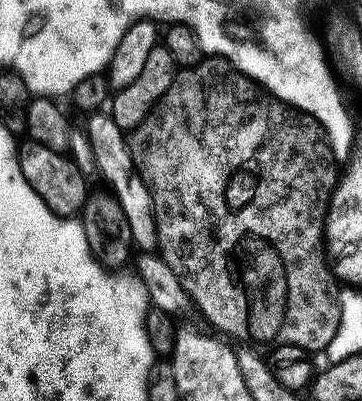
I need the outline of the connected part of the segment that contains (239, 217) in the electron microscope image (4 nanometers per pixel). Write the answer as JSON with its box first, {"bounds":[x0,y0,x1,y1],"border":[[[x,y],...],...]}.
{"bounds":[128,57,342,353],"border":[[[204,57],[195,67],[179,70],[172,85],[168,85],[168,93],[164,93],[164,97],[160,97],[148,117],[144,117],[144,121],[140,121],[140,125],[129,132],[128,146],[133,170],[141,175],[154,197],[154,218],[158,220],[158,243],[164,251],[163,258],[172,273],[176,273],[180,285],[186,287],[191,302],[206,314],[208,322],[219,327],[223,336],[235,335],[236,338],[242,339],[238,341],[249,341],[254,345],[292,345],[307,353],[313,353],[322,351],[325,347],[327,350],[333,344],[336,329],[340,325],[342,300],[340,290],[338,291],[339,284],[328,262],[324,236],[330,196],[334,194],[340,178],[340,163],[338,167],[337,161],[334,160],[336,151],[334,147],[330,148],[332,143],[325,127],[321,127],[311,115],[302,119],[302,115],[286,111],[286,103],[274,103],[274,99],[266,99],[266,95],[258,91],[254,80],[242,71],[237,71],[228,60]]]}

